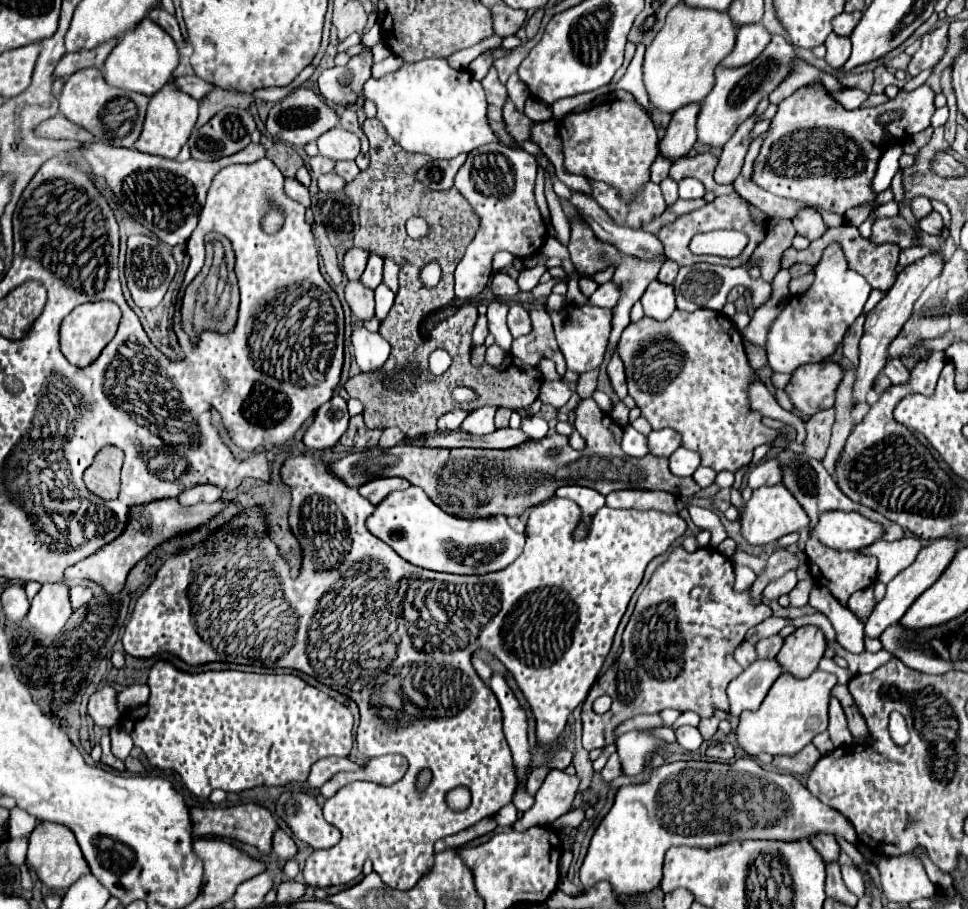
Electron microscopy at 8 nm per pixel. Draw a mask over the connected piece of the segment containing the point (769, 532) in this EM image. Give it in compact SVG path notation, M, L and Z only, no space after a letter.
M784 484L764 486L764 488L754 490L752 498L746 502L746 512L744 512L742 520L740 520L740 524L742 524L742 536L750 544L768 544L768 542L774 542L774 540L782 538L784 534L804 530L808 526L808 522L810 522L810 518L806 516L804 508L800 508L798 500L788 492L788 488L784 488Z

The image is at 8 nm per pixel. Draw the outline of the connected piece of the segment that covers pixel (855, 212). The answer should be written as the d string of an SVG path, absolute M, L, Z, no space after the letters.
M858 206L858 208L850 208L850 210L846 210L844 212L844 224L850 224L850 226L860 226L866 218L868 218L868 214L870 214L870 208L868 206Z

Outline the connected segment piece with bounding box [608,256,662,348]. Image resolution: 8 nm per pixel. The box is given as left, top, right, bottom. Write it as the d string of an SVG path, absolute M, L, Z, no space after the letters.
M624 256L622 266L612 276L612 280L618 282L620 288L622 288L622 300L614 308L612 334L610 334L608 346L616 348L622 330L630 324L630 310L632 310L632 306L642 298L642 294L648 288L648 284L656 278L660 266L662 266L660 258L636 260L632 256Z

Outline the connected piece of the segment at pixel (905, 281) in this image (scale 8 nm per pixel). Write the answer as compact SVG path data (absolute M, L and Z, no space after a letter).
M938 252L914 262L912 266L906 266L898 274L898 278L896 278L894 286L890 288L890 292L876 304L876 308L872 312L868 312L866 324L864 324L864 336L860 340L860 366L856 370L856 384L854 384L854 400L856 402L866 402L866 396L872 390L874 378L878 376L878 372L884 368L884 364L888 360L888 344L892 342L892 338L898 336L900 328L906 324L908 316L912 314L914 302L920 298L924 288L936 276L940 276L942 268L944 268L944 260L942 260L942 256Z

